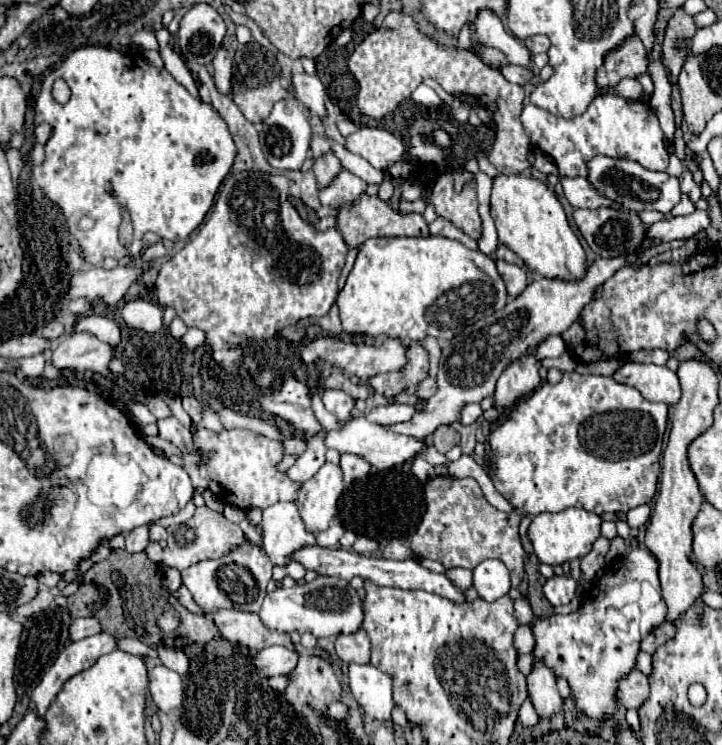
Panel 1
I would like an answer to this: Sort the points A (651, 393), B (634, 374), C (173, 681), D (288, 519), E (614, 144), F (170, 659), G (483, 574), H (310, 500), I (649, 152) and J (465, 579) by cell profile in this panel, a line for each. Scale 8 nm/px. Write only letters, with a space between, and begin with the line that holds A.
A B
C
D
E I
F
G
H
J

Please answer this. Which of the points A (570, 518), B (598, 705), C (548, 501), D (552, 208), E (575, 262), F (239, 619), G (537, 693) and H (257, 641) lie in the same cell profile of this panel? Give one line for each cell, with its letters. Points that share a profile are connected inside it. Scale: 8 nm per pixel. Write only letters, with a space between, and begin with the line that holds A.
A
B
C
D E
F H
G

